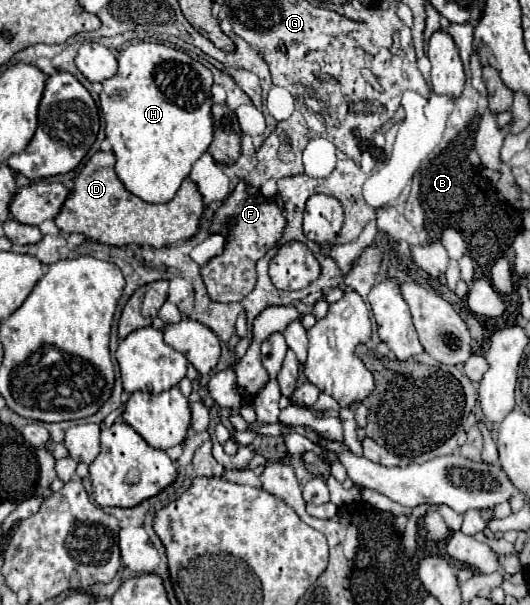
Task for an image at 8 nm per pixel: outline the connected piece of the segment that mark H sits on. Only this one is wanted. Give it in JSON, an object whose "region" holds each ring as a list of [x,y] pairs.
{"region":[[[135,43],[119,53],[119,69],[115,77],[103,81],[101,111],[105,119],[105,135],[115,153],[115,173],[127,191],[149,203],[165,203],[173,199],[181,181],[189,175],[193,163],[207,151],[213,139],[211,117],[211,85],[213,75],[187,53],[163,43]]]}

